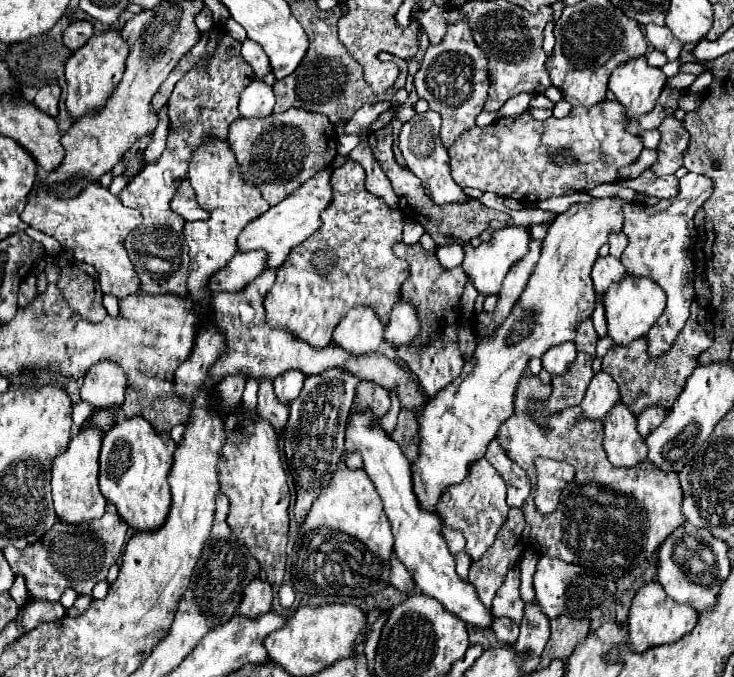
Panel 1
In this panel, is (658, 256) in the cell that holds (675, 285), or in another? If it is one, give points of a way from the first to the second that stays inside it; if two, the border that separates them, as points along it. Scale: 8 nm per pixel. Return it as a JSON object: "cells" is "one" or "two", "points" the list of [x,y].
{"cells":"one","points":[[669,281]]}

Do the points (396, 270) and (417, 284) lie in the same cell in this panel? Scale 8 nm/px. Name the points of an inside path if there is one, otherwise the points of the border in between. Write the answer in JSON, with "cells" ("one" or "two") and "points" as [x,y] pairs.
{"cells":"two","points":[[398,243],[393,246],[393,254],[400,259],[405,259],[409,263],[410,268],[410,276],[400,289],[400,299],[412,304],[416,312]]}

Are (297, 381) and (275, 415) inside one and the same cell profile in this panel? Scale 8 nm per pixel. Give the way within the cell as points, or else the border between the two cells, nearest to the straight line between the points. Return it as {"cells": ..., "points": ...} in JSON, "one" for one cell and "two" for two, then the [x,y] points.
{"cells":"two","points":[[272,381],[273,391],[275,393],[276,399],[279,400],[280,403],[283,403],[285,406],[288,406]]}

